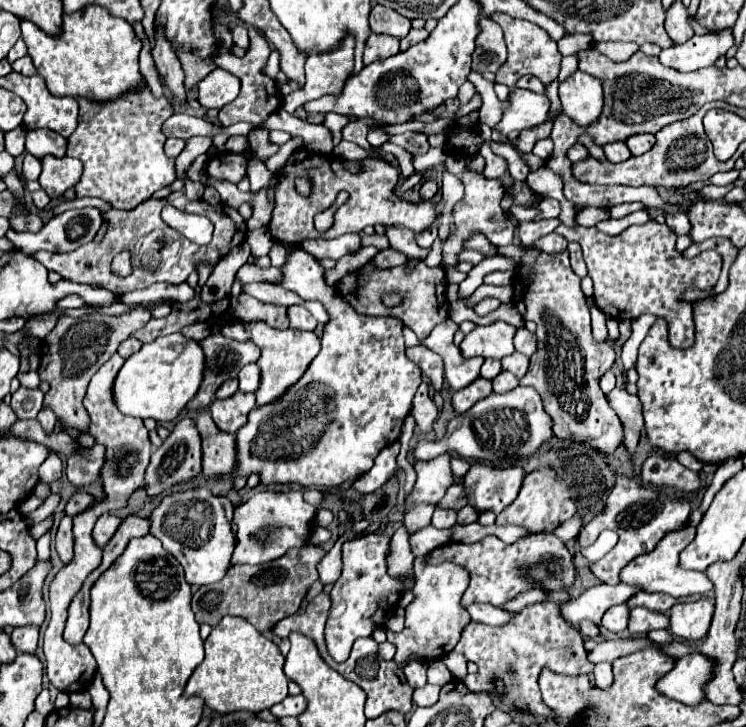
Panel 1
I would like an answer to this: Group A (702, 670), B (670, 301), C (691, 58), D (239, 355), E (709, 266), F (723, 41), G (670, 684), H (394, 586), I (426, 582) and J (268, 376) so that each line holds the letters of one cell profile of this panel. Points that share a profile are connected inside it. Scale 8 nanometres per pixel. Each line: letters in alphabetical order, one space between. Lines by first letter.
A G
B E
C F
D
H
I
J

